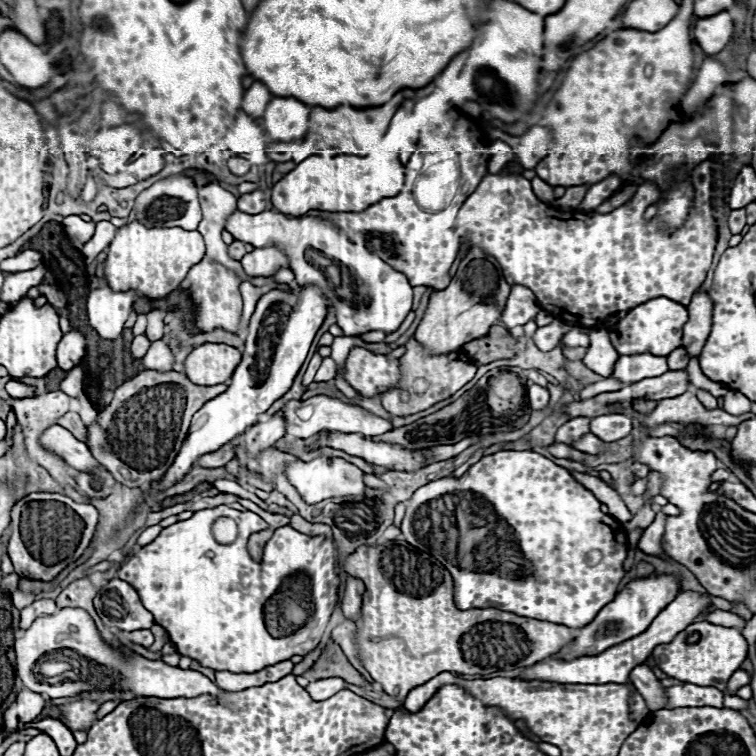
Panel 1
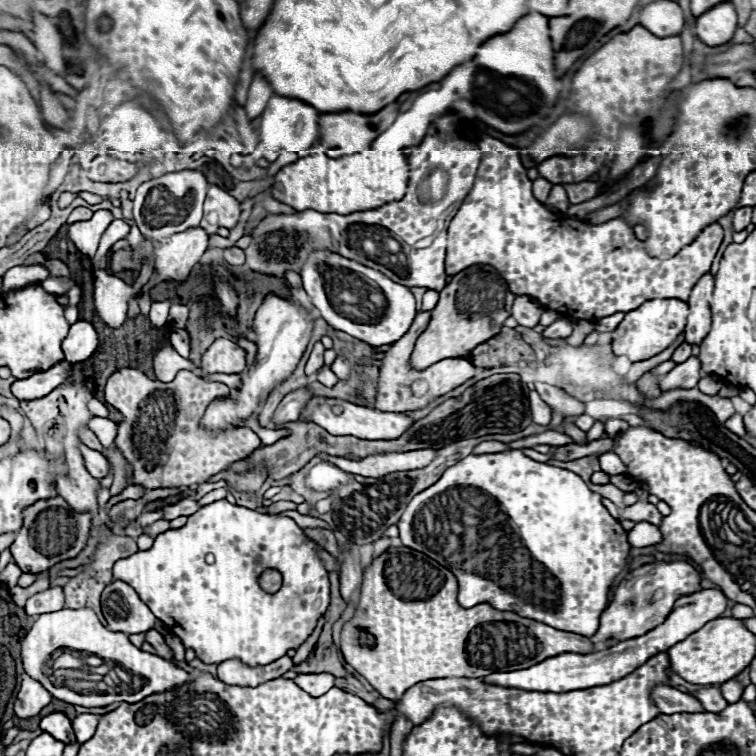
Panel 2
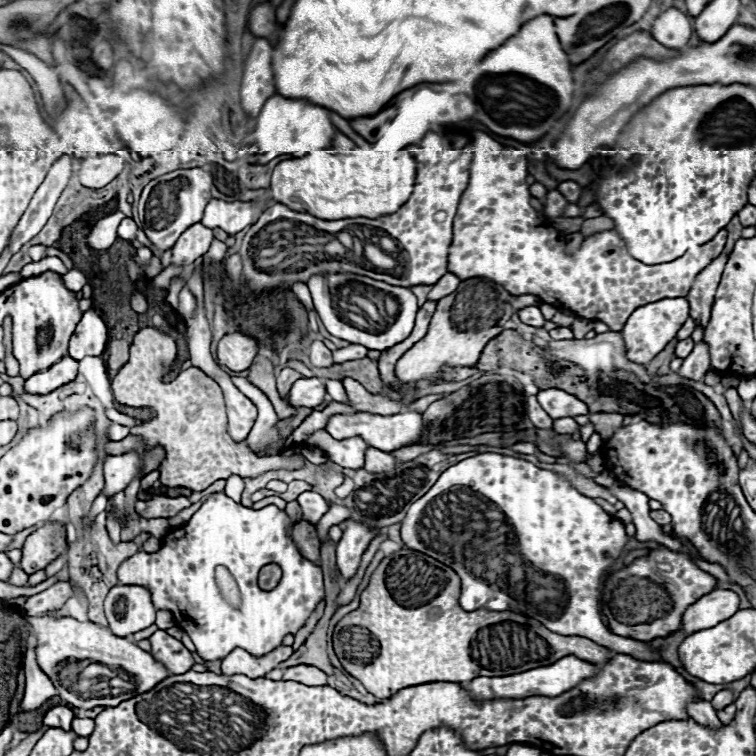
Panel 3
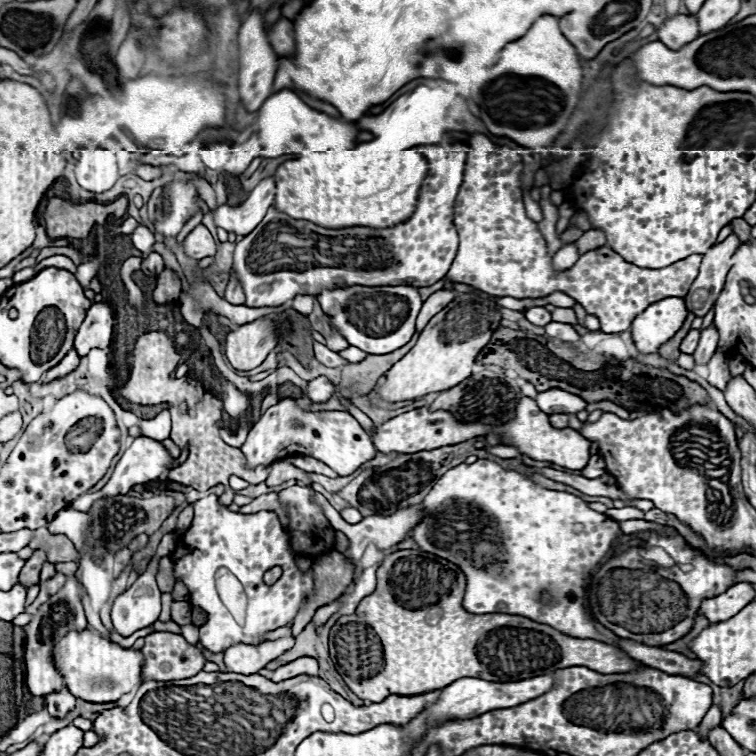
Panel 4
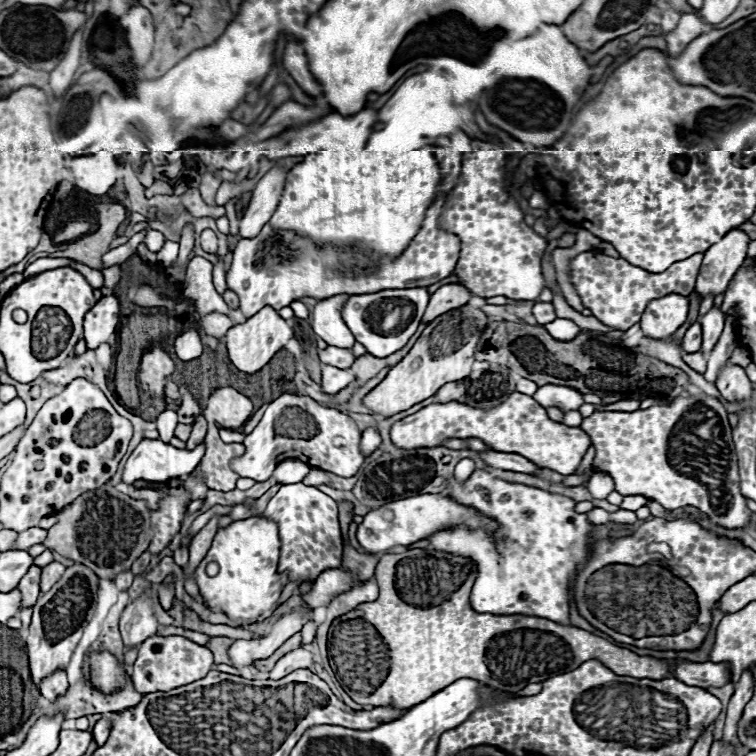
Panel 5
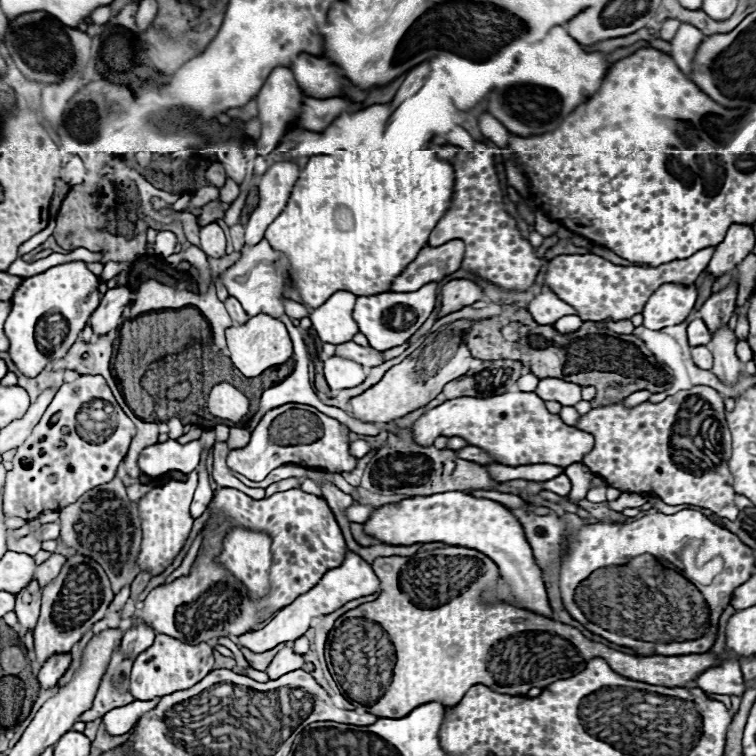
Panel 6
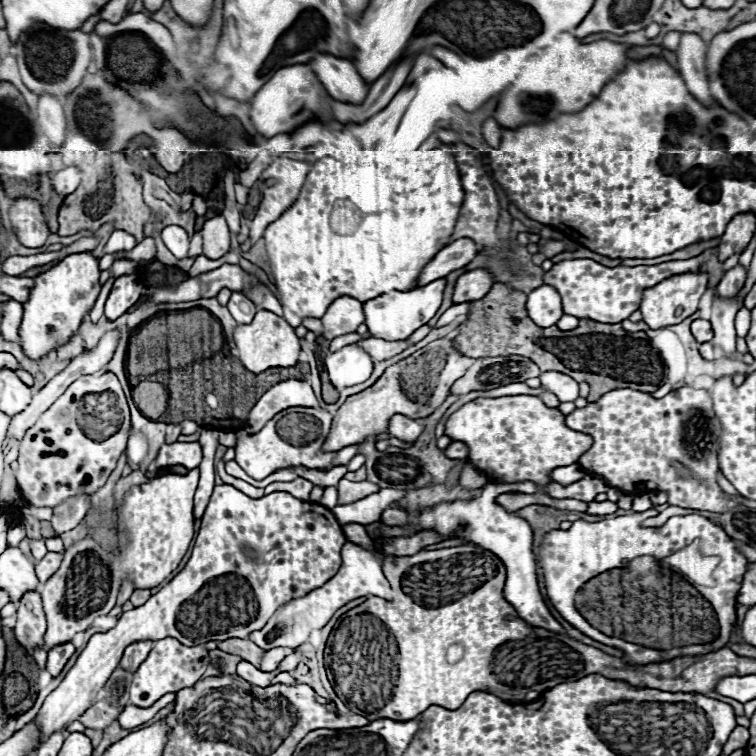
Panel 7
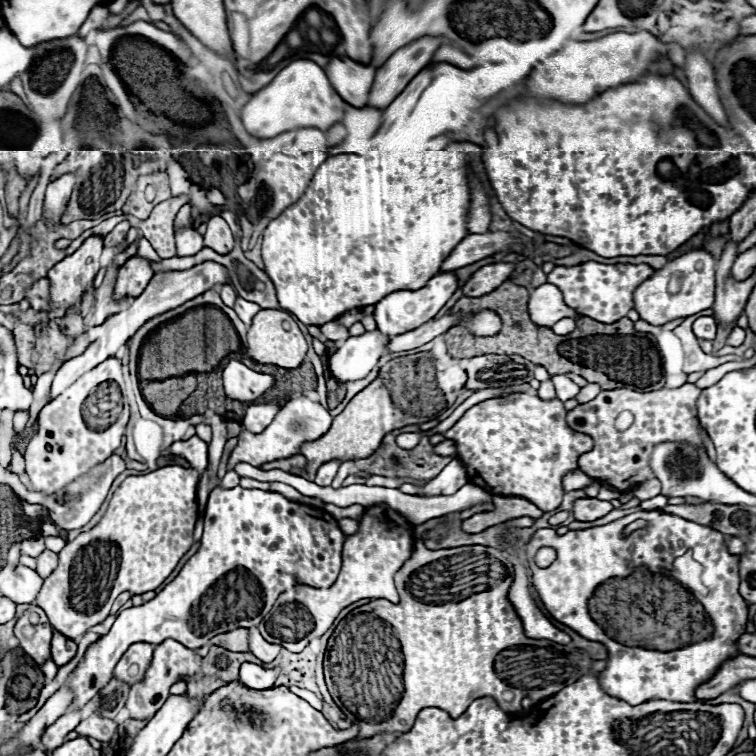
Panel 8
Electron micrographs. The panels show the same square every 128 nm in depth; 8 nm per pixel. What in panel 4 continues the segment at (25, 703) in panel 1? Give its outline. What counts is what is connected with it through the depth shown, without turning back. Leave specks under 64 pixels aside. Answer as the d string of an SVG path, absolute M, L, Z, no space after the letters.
M68 576L66 584L54 596L50 596L50 600L36 610L32 622L28 626L24 626L24 630L26 630L26 668L28 668L26 684L34 696L46 696L64 686L62 674L58 672L58 668L54 668L54 656L50 656L50 652L54 652L54 644L62 636L66 636L66 632L72 632L72 630L80 632L82 628L86 628L82 592L84 592L84 588L78 582L78 578Z

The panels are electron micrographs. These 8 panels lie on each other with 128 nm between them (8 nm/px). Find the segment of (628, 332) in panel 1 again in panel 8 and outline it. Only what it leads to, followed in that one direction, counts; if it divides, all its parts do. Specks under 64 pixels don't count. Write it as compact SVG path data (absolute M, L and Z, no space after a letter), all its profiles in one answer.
M694 248L688 254L664 264L656 270L648 280L644 280L634 290L634 308L642 320L648 324L660 326L674 318L686 318L698 314L714 304L714 288L716 288L716 258L702 248Z

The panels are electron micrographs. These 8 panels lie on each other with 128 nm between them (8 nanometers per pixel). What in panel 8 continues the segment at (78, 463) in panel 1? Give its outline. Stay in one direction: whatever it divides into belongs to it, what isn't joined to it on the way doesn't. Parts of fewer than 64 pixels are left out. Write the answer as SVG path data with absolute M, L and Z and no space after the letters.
M196 434L188 440L178 440L170 446L170 452L176 456L182 456L190 462L192 468L196 468L200 474L204 474L206 466L208 466L208 444L198 438Z

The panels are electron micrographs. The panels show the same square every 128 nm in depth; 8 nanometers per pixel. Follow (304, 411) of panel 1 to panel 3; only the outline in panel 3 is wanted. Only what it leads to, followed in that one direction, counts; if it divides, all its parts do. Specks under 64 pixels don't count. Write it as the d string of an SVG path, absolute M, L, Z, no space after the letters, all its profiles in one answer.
M356 412L356 414L336 414L328 420L326 430L336 440L344 440L350 436L362 436L372 448L378 448L382 452L394 452L406 446L422 444L422 432L426 430L426 422L422 420L420 412L404 412L404 414L392 414L392 416L378 416L368 412Z

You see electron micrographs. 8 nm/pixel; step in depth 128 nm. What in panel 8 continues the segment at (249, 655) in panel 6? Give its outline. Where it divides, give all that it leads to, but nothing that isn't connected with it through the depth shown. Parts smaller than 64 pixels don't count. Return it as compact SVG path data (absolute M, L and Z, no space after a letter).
M234 628L234 632L222 632L222 636L214 636L214 640L208 640L208 644L216 644L232 652L248 652L248 630Z

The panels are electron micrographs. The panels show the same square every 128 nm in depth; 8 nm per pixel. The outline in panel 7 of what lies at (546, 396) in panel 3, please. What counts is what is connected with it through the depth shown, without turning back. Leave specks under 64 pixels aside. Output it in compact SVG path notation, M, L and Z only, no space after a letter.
M540 374L540 380L542 380L542 388L554 392L560 398L560 402L574 402L578 398L578 382L572 380L570 376Z

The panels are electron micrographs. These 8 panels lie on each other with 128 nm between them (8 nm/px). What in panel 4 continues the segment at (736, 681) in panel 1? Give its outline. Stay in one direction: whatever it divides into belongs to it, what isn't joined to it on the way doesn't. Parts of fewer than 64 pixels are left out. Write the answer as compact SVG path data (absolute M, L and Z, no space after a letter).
M712 706L712 708L708 710L708 714L704 716L704 720L700 722L700 726L698 726L698 736L700 736L702 740L706 740L706 732L710 732L710 728L720 726L720 722L722 722L722 712L720 712L720 708Z

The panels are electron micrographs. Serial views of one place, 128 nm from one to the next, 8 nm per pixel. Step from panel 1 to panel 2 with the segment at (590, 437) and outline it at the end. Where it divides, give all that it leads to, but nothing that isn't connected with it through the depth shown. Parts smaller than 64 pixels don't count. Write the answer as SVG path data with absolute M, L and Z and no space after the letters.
M564 422L564 434L568 434L578 444L586 440L586 432L582 432L574 422Z

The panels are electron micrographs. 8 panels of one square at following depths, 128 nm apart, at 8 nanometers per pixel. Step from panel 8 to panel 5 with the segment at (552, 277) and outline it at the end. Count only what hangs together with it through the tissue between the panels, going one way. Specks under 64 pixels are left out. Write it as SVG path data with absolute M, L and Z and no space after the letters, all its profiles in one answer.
M592 250L592 252L578 254L570 262L570 280L573 280L571 283L576 285L574 287L582 304L592 312L592 316L596 316L600 322L616 330L628 330L630 326L640 322L640 316L650 300L666 296L670 292L688 296L694 290L702 256L704 254L698 252L686 260L674 262L666 272L654 274L654 272L646 272L644 268L628 264L622 258L610 258Z

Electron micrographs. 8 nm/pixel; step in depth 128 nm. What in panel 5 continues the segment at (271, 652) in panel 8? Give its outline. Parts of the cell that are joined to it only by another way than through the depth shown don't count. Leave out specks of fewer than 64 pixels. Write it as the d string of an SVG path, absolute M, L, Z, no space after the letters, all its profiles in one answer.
M296 648L296 650L284 654L276 662L276 666L270 670L270 678L280 680L282 676L286 676L290 672L294 672L298 668L308 668L308 666L312 666L312 654L308 650L304 650L304 648Z

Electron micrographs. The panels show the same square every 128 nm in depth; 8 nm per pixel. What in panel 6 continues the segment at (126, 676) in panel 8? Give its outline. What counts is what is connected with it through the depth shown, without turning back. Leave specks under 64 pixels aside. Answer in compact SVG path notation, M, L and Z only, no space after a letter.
M144 624L126 630L126 634L122 638L122 646L120 646L124 658L136 658L138 652L144 652L146 648L150 648L150 644L154 642L154 636L156 634Z

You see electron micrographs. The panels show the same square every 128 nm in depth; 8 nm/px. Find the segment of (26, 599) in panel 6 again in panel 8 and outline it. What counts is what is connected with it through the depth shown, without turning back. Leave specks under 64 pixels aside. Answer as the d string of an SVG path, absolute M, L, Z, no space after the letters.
M30 606L30 610L26 610L24 616L18 618L14 626L14 634L20 640L20 648L30 658L34 658L36 664L42 666L46 660L52 660L52 654L50 654L52 628L42 608Z

